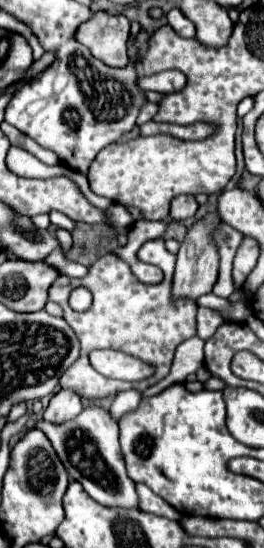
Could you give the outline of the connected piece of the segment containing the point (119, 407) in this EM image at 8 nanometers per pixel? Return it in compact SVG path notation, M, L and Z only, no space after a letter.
M136 390L120 392L120 394L114 398L112 406L110 406L110 416L118 422L124 414L136 410L138 404L140 404L140 392L136 392Z

